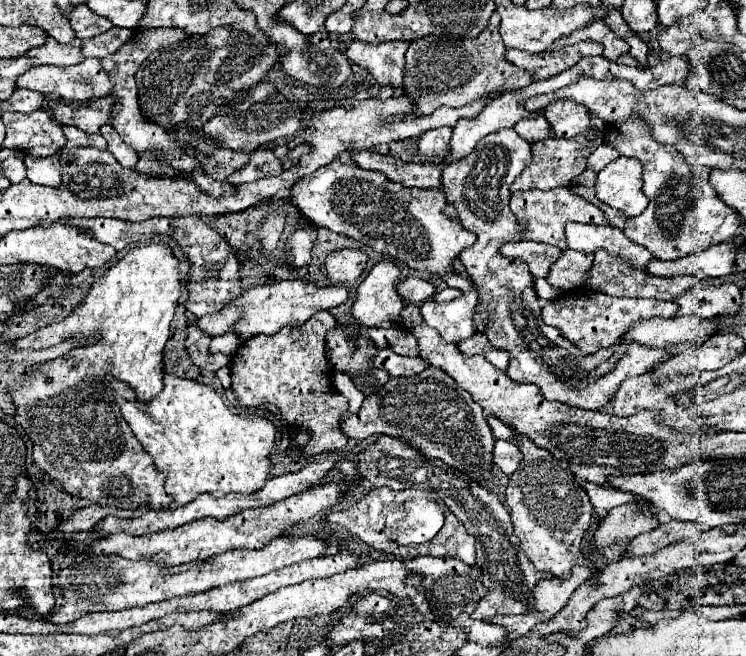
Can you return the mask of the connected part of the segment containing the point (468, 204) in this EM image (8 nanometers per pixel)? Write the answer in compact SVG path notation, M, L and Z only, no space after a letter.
M501 129L479 141L473 153L459 163L443 165L441 183L445 189L445 197L459 211L461 225L477 235L475 245L463 249L459 255L469 279L475 283L479 293L475 327L479 333L487 335L493 347L511 353L511 361L505 373L515 383L533 383L541 389L545 399L561 401L569 407L597 411L605 407L609 399L613 399L623 379L653 371L653 367L667 361L671 353L663 347L655 349L635 341L625 343L625 353L619 357L615 369L591 383L589 373L599 367L601 361L607 361L611 355L615 355L619 345L599 349L591 355L581 355L581 351L573 343L563 339L559 329L543 323L541 303L533 291L533 275L529 273L529 267L519 259L505 259L497 253L503 243L519 241L519 227L515 215L509 209L509 185L529 163L531 145L513 129Z

